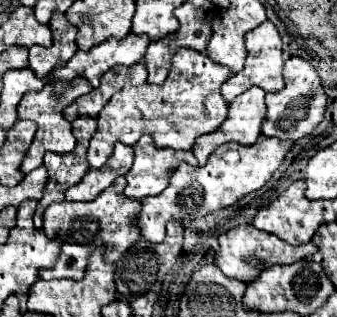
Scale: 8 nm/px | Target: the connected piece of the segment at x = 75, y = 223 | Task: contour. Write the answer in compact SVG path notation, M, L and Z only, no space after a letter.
M125 176L117 178L113 186L103 190L97 200L93 202L59 202L51 204L43 214L43 228L47 236L59 236L61 238L61 254L53 268L41 270L41 280L53 280L53 278L71 278L81 280L87 268L87 258L97 246L105 246L105 260L117 262L127 248L131 248L139 240L139 226L135 224L135 218L139 218L141 202L131 200L123 194L125 188Z

